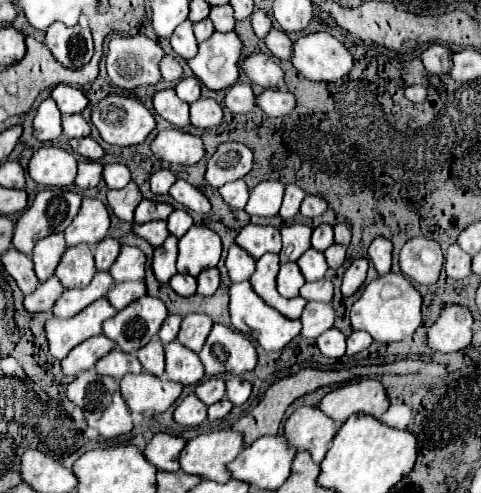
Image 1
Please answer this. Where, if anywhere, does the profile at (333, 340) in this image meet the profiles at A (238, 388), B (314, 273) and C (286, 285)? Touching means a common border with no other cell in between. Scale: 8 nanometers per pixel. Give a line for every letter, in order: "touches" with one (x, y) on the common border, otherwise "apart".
A: apart
B: apart
C: apart

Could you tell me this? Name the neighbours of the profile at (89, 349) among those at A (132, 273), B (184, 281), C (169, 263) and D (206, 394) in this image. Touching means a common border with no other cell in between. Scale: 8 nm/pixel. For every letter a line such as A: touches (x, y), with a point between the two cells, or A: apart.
A: apart
B: apart
C: apart
D: apart

